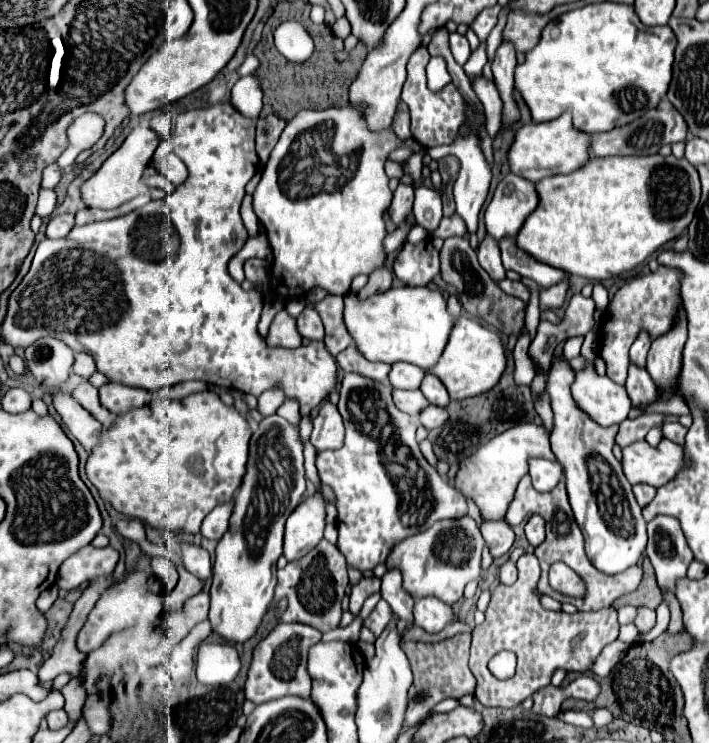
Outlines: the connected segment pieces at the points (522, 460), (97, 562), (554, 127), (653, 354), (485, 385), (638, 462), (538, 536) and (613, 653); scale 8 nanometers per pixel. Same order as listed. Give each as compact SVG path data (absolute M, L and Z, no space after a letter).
M522 423L520 427L512 427L502 435L496 435L492 441L484 443L474 457L460 463L456 475L456 487L480 507L484 519L504 519L510 501L514 499L514 491L518 481L528 473L528 459L544 457L554 461L554 453L550 449L550 433L546 427L536 423Z
M86 545L84 549L80 549L62 563L58 571L58 587L72 591L82 583L110 575L116 563L118 563L118 551L112 549L110 545L102 549Z
M568 111L546 123L526 123L514 133L514 143L508 149L508 165L514 175L520 175L532 183L560 173L572 173L576 167L582 167L588 153L590 137L572 127L572 117Z
M678 305L678 315L672 325L674 327L668 329L668 333L652 341L652 347L648 351L648 365L646 365L658 387L662 391L668 391L668 397L676 389L682 349L686 343L686 311L682 305Z
M458 317L456 327L452 327L452 333L444 347L444 355L440 357L436 367L432 367L432 371L428 373L436 375L444 383L450 399L468 399L490 391L504 373L504 367L506 367L506 355L500 335L492 329L486 329L474 319Z
M662 439L658 447L652 447L646 441L636 441L622 449L622 469L632 485L646 483L662 487L682 467L684 449L670 439Z
M532 515L526 523L526 537L532 547L538 547L544 541L544 519L540 515Z
M616 639L608 647L604 647L604 651L596 657L596 663L592 663L588 673L596 675L596 677L608 677L612 667L624 657L624 651L628 651L628 645L624 641L620 641L620 639Z

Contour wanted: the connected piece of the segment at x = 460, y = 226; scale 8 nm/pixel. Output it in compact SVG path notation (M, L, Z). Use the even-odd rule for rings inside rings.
M452 215L452 217L442 217L440 227L432 235L440 237L440 239L446 239L446 237L452 237L452 235L464 237L466 233L468 233L468 229L464 227L464 221L460 219L460 215Z

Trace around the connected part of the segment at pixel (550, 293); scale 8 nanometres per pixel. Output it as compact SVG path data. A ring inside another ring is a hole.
M564 281L564 283L558 283L558 285L550 287L550 289L540 289L540 309L546 311L546 309L562 307L568 287L570 287L570 283Z

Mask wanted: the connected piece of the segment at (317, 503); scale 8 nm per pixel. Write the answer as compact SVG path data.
M316 493L294 509L286 521L284 533L284 557L288 561L304 557L312 547L318 545L326 527L324 515L324 497Z

